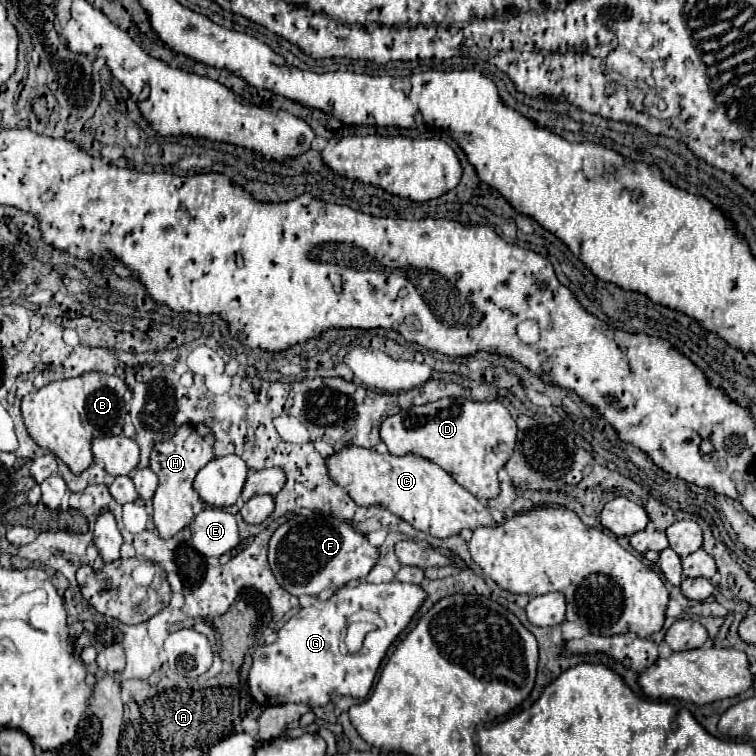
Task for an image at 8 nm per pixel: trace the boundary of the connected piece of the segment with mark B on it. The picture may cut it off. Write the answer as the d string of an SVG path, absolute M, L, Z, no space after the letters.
M85 373L83 377L73 377L65 381L53 381L35 393L29 393L23 397L21 411L25 419L25 427L31 435L31 439L41 447L57 455L75 475L83 473L93 463L91 453L91 441L93 437L111 437L111 435L123 435L123 421L125 421L125 401L123 395L127 391L127 385L123 379L107 373Z

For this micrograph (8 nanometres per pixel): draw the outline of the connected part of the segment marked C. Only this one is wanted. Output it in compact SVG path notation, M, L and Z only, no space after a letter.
M347 445L327 459L327 467L331 479L345 487L357 505L381 505L415 529L433 537L445 539L459 535L463 529L497 527L497 521L489 515L487 507L429 459L417 455L383 455L375 449Z

